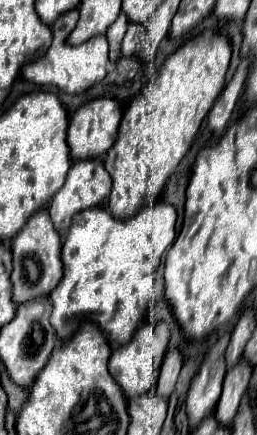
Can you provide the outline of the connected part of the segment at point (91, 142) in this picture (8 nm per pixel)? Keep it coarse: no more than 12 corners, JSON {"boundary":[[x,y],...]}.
{"boundary":[[113,97],[83,103],[69,119],[73,159],[103,157],[123,107]]}

